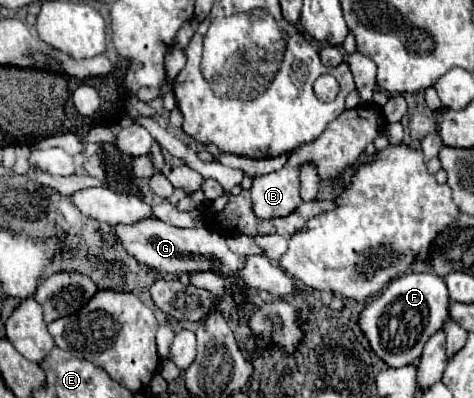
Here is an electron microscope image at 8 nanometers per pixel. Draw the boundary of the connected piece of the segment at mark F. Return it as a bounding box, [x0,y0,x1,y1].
[359,271,449,367]

